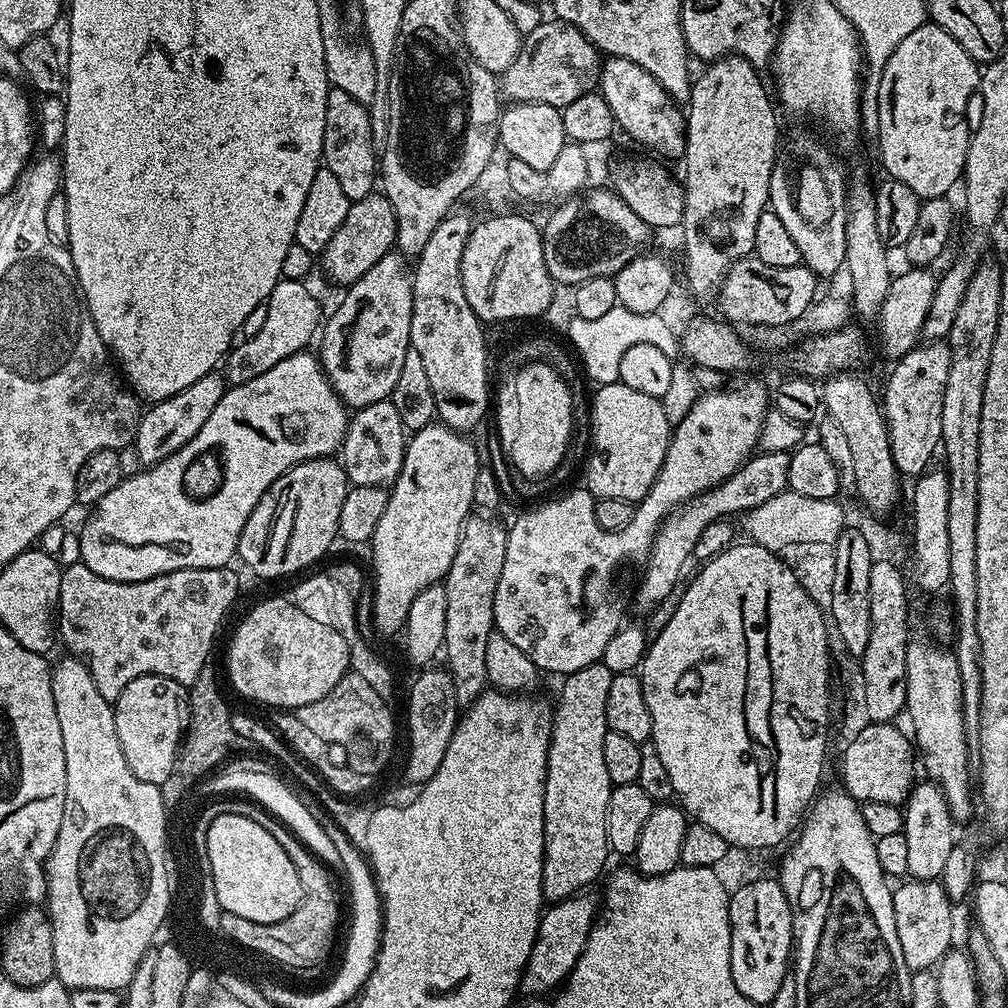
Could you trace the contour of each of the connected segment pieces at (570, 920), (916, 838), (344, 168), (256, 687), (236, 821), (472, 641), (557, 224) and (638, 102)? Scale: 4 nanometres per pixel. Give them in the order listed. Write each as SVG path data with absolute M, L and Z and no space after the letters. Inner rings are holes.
M585 890L545 907L540 917L538 934L534 938L534 950L530 950L530 958L524 967L522 992L525 997L547 997L547 992L555 993L567 981L578 958L582 958L582 950L586 950L586 938L590 938L592 924L596 921L598 896L594 893Z
M917 783L903 805L904 830L908 856L908 876L913 880L939 880L950 858L950 850L958 842L957 829L946 798L937 784Z
M329 87L326 98L326 134L323 167L338 178L349 202L373 195L378 184L378 153L372 148L371 118L362 102L350 98L346 90Z
M286 598L264 600L256 604L244 616L244 621L236 628L232 636L232 645L228 648L228 676L232 684L248 700L257 700L260 704L269 704L272 710L294 710L318 698L326 698L340 679L350 671L350 653L346 638L330 626L322 626L316 619L302 614Z
M224 813L210 824L206 846L220 906L255 924L277 924L299 906L304 895L298 870L280 845L277 833L267 832L261 821Z
M471 515L462 526L462 534L458 538L458 550L454 554L454 562L442 583L446 590L446 634L444 635L443 655L448 655L446 671L452 676L456 687L457 705L473 704L489 687L486 674L486 642L490 642L490 634L494 630L494 590L498 590L498 578L502 578L502 562L506 562L506 542L508 528L499 524L499 519L480 520Z
M611 187L591 188L558 205L552 217L543 221L546 270L557 285L575 286L590 278L615 277L635 256L645 251L644 243L650 235L648 224L642 222Z
M609 56L601 63L598 91L606 98L606 106L610 106L610 114L614 114L616 127L625 132L632 140L653 148L661 157L683 157L684 133L686 131L686 112L677 101L650 74L650 70L642 70L638 62L630 62L626 58Z

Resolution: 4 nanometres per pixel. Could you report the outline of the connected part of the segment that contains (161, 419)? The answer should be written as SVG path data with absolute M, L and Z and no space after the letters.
M219 371L208 372L198 382L186 386L178 394L174 394L165 400L157 400L151 405L152 408L143 413L140 418L140 425L136 428L136 439L134 441L138 450L138 458L141 465L151 466L162 462L170 454L174 454L202 430L206 418L214 414L214 406L222 402L226 391L226 381Z

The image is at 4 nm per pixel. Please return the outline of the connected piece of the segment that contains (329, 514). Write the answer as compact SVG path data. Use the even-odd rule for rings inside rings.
M319 456L288 468L262 494L258 506L242 526L236 556L256 576L276 580L319 565L328 547L337 543L342 502L348 497L348 475L339 459Z

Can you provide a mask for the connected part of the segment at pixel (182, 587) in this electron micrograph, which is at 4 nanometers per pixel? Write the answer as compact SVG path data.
M75 562L65 567L62 571L62 590L60 591L60 602L58 605L58 640L65 644L67 651L81 660L90 670L90 678L94 678L94 686L98 686L98 691L102 693L102 698L109 702L114 702L134 682L134 678L139 676L165 676L174 678L174 682L185 686L191 686L200 677L200 672L209 663L208 655L212 652L212 643L216 640L216 631L220 628L220 623L224 620L224 615L228 612L228 607L236 600L236 591L240 588L240 580L231 571L231 567L223 568L179 568L173 572L167 572L161 576L155 576L142 582L114 582L94 574L83 562Z

